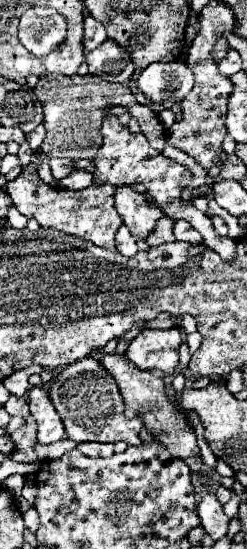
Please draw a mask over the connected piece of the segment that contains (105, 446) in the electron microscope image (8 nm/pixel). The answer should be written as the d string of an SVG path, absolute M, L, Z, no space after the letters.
M80 443L78 449L88 457L112 457L114 445L110 443Z

